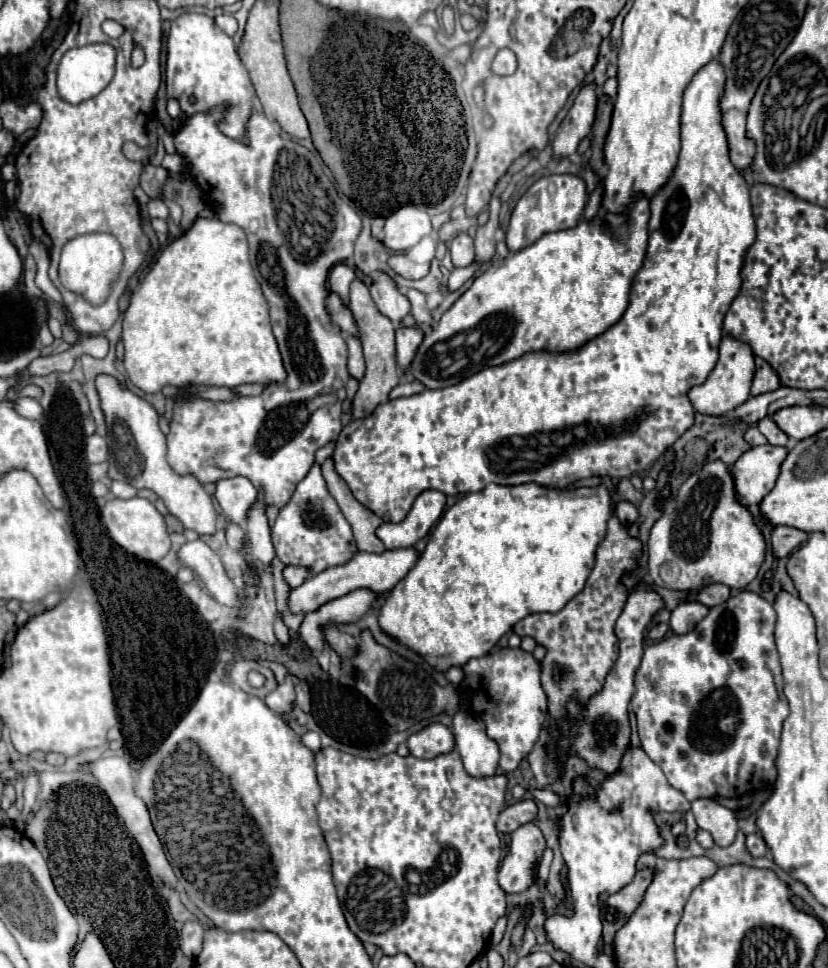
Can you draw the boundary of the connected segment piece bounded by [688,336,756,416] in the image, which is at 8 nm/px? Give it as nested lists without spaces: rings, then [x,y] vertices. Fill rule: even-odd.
[[[724,336],[720,342],[720,358],[706,378],[704,384],[694,386],[688,394],[692,406],[696,412],[706,414],[706,416],[722,416],[736,406],[744,404],[750,398],[750,386],[752,386],[752,372],[756,372],[754,366],[754,354],[748,344],[742,344],[730,336]]]

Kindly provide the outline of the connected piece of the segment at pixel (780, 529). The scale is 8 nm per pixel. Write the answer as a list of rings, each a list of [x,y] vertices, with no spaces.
[[[776,526],[772,532],[772,548],[778,558],[788,556],[798,544],[802,544],[806,540],[808,540],[808,534],[800,532],[798,528],[792,528],[792,526]]]

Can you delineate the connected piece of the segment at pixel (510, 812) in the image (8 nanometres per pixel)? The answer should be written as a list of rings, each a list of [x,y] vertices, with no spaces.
[[[522,800],[500,812],[500,816],[496,820],[496,828],[498,828],[498,832],[510,834],[516,828],[520,828],[522,824],[532,822],[534,816],[536,816],[536,804],[532,800]]]

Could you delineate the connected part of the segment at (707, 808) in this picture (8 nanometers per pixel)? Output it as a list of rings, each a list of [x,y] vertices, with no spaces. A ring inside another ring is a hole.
[[[706,798],[706,800],[694,800],[692,812],[694,812],[696,824],[702,830],[708,830],[712,834],[716,846],[730,846],[734,842],[738,824],[732,810]]]

